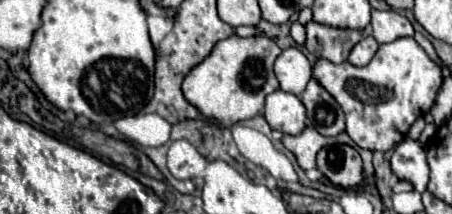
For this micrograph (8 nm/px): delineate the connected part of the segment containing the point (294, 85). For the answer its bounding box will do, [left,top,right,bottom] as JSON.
[274,48,312,96]

